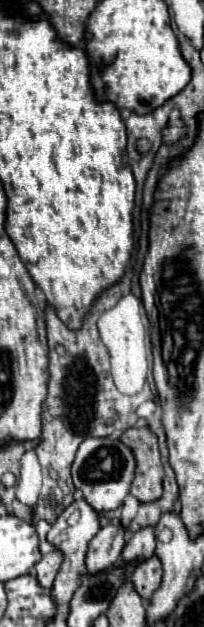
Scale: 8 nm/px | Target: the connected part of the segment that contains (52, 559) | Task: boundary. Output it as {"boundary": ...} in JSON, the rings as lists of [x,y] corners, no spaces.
{"boundary":[[[55,549],[53,553],[43,555],[43,559],[35,565],[37,579],[39,579],[39,583],[41,583],[43,587],[51,587],[51,585],[53,585],[53,579],[55,579],[55,575],[57,575],[61,563],[63,563],[63,553],[61,553],[59,549]]]}

